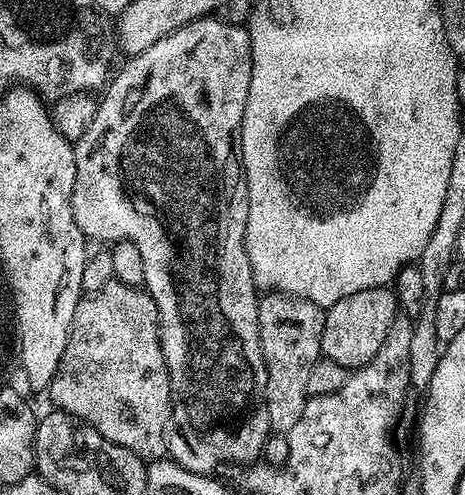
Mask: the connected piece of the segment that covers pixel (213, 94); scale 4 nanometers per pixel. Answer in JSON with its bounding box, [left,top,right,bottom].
[72,17,272,475]

